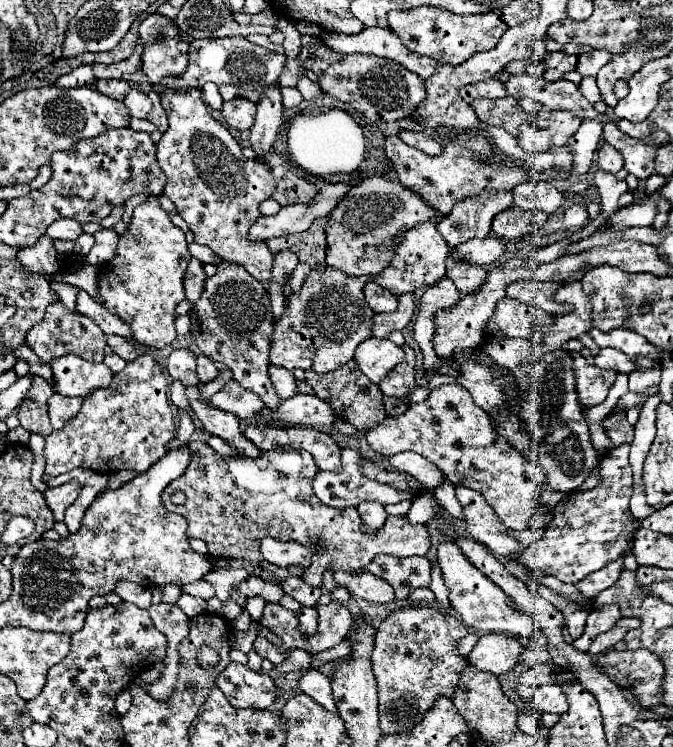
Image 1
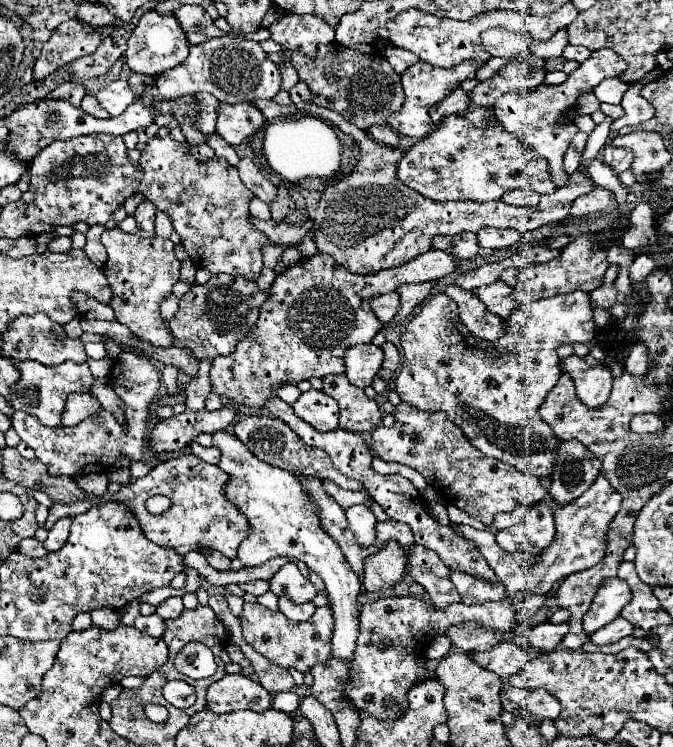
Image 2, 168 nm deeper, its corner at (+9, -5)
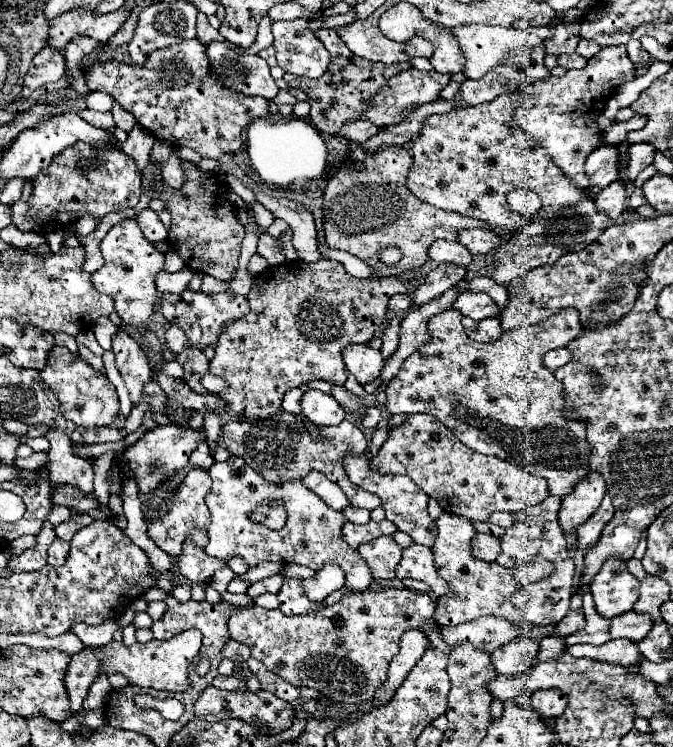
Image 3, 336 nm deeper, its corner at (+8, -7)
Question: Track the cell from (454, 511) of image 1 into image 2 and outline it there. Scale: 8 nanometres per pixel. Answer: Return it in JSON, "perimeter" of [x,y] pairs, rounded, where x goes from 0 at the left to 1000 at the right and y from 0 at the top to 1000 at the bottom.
{"perimeter":[[[890,635],[869,661],[863,661],[860,667],[854,667],[851,672],[845,672],[840,677],[831,677],[822,685],[825,688],[825,720],[801,744],[795,744],[789,760],[783,760],[783,763],[777,758],[780,744],[756,742],[756,739],[744,736],[744,731],[738,731],[738,726],[736,726],[733,712],[709,710],[694,701],[679,701],[679,715],[694,720],[715,736],[724,755],[744,774],[744,779],[753,790],[753,798],[762,798],[780,787],[789,790],[792,795],[816,795],[822,790],[822,784],[831,782],[834,776],[840,776],[842,771],[872,763],[872,760],[884,758],[887,752],[893,752],[893,747],[899,744],[905,699],[914,693],[914,688],[923,677],[923,669],[926,669],[923,661],[917,661],[917,656],[911,656],[911,651],[905,651],[905,643],[899,640],[899,635]]]}

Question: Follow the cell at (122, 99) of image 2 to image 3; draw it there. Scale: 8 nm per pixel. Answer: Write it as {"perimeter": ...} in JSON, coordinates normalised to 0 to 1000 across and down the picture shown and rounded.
{"perimeter":[[[137,123],[134,129],[128,129],[128,145],[134,147],[146,147],[146,150],[160,150],[166,145],[166,129],[155,126],[155,123]]]}

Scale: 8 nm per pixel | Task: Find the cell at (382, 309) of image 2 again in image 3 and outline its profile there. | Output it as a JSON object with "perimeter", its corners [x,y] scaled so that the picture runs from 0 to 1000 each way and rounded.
{"perimeter":[[[585,394],[579,399],[579,415],[585,415],[585,418],[606,418],[609,412],[612,412],[609,394]]]}

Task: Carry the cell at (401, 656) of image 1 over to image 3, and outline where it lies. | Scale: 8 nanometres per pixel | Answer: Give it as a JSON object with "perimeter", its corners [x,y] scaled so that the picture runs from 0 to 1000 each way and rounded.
{"perimeter":[[[606,787],[541,790],[514,793],[502,809],[461,819],[455,825],[425,825],[419,817],[392,817],[386,811],[354,814],[339,830],[339,846],[345,857],[354,857],[371,867],[374,881],[386,884],[401,900],[413,902],[440,921],[467,921],[493,940],[532,945],[550,940],[559,921],[565,921],[574,910],[577,889],[591,876],[594,851],[609,841],[624,843],[630,835],[645,835],[645,817],[648,809],[636,795],[621,795]]]}

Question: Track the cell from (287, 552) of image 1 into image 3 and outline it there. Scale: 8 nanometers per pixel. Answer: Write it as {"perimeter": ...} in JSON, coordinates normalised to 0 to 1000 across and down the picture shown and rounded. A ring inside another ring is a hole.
{"perimeter":[[[345,610],[339,618],[321,618],[309,629],[315,640],[315,653],[306,661],[306,677],[312,683],[309,701],[309,728],[306,742],[318,747],[345,747],[360,744],[368,758],[380,758],[383,752],[422,752],[422,755],[449,755],[464,763],[478,760],[484,752],[502,755],[514,766],[514,787],[526,793],[538,793],[550,784],[553,771],[550,760],[526,734],[520,734],[508,723],[508,704],[514,693],[508,685],[499,685],[478,675],[478,669],[461,659],[449,645],[428,648],[398,648],[380,629],[374,629],[360,613]],[[392,669],[419,669],[428,685],[428,699],[419,710],[407,712],[389,701],[377,701],[368,688]]]}

